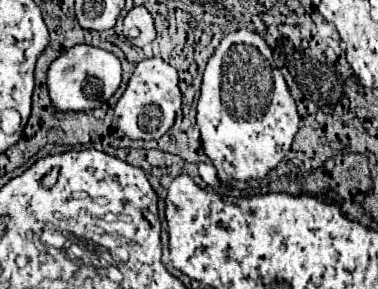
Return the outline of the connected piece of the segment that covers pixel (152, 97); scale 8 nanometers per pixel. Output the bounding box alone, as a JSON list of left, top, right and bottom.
[115,57,181,139]

